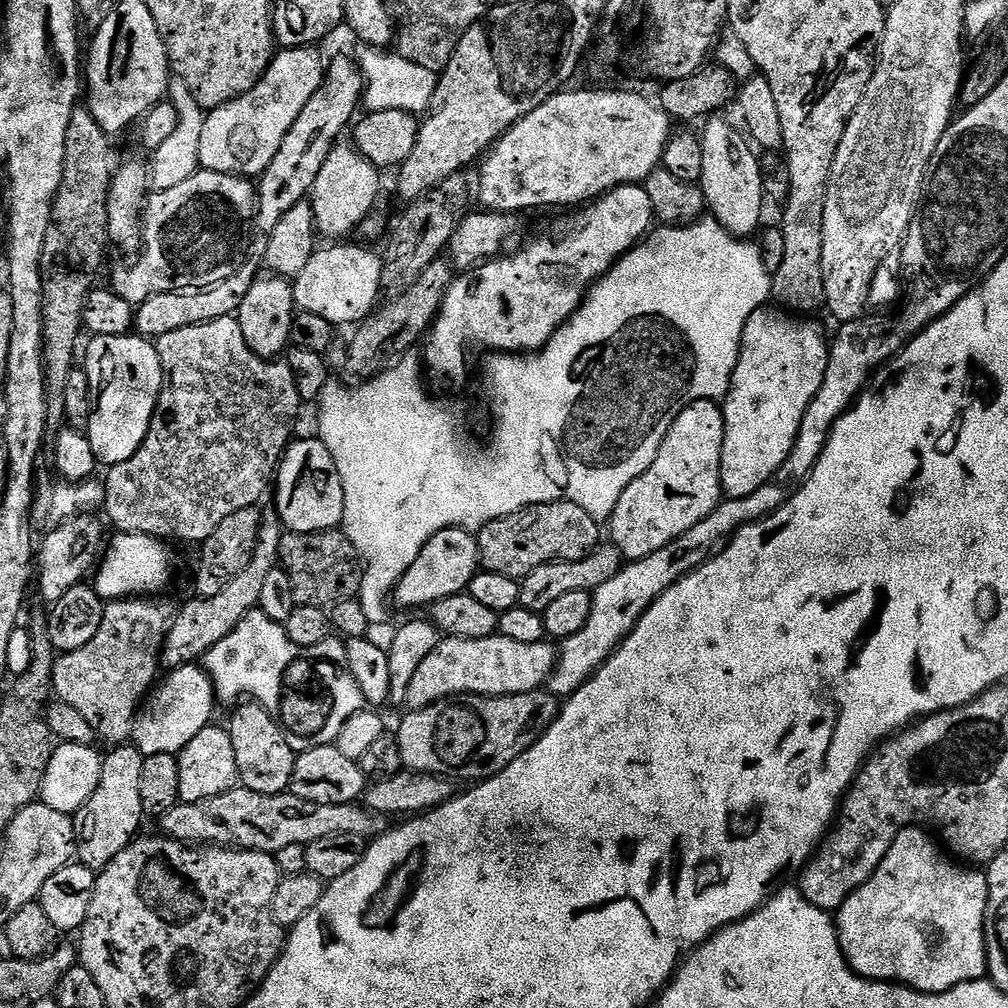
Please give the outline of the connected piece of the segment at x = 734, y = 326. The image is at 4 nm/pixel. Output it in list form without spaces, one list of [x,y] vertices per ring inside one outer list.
[[[701,218],[695,224],[683,226],[660,226],[649,231],[648,235],[631,248],[625,256],[608,271],[602,279],[597,280],[588,290],[580,309],[559,328],[550,338],[550,342],[539,352],[531,354],[492,354],[484,364],[484,388],[488,391],[488,400],[496,411],[496,433],[488,445],[479,444],[468,433],[468,420],[464,417],[464,408],[456,400],[435,400],[424,389],[420,381],[422,364],[412,354],[405,355],[392,367],[376,376],[365,379],[357,388],[343,388],[336,382],[329,382],[322,390],[318,401],[320,407],[319,439],[323,440],[326,450],[334,458],[334,466],[338,466],[338,474],[342,478],[344,491],[344,522],[342,531],[348,535],[350,542],[358,550],[364,577],[358,597],[362,610],[366,610],[369,625],[384,624],[388,620],[388,612],[384,603],[395,593],[396,583],[410,570],[410,566],[420,557],[424,544],[447,528],[467,528],[479,530],[503,516],[522,511],[529,504],[549,504],[555,500],[574,502],[574,506],[582,506],[586,514],[590,514],[597,522],[609,519],[618,502],[622,498],[622,490],[634,482],[654,462],[658,454],[658,446],[666,438],[674,418],[682,414],[686,406],[699,400],[723,401],[728,395],[728,387],[740,357],[740,343],[746,322],[754,310],[765,307],[772,294],[772,277],[762,262],[760,245],[749,242],[739,236],[732,236],[719,222],[711,218]]]

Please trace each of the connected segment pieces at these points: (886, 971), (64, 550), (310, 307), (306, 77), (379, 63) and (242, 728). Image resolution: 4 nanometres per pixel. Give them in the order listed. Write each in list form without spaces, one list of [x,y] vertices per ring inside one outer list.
[[[920,826],[901,830],[894,838],[890,850],[886,850],[886,858],[882,858],[872,877],[846,898],[846,902],[835,913],[834,919],[836,932],[840,936],[840,949],[844,951],[848,965],[860,976],[868,980],[895,982],[904,985],[905,988],[915,988],[917,992],[945,992],[962,982],[985,979],[988,970],[988,951],[984,941],[984,912],[988,908],[988,878],[983,871],[972,866],[961,866],[955,859],[949,858],[945,849],[931,835],[928,837],[923,831],[927,832]]]
[[[96,514],[73,516],[71,520],[66,520],[62,524],[55,525],[55,527],[51,529],[52,533],[45,538],[44,545],[42,545],[41,548],[39,545],[38,555],[34,560],[34,572],[38,577],[38,584],[40,580],[40,596],[42,599],[48,600],[47,602],[54,602],[58,598],[62,598],[62,594],[66,594],[66,590],[70,590],[75,584],[81,583],[81,581],[87,577],[84,575],[86,575],[88,571],[90,571],[89,573],[93,571],[94,565],[101,555],[102,545],[105,543],[105,525],[102,523],[102,520],[102,525],[100,525],[98,517],[99,515]]]
[[[336,242],[333,248],[321,247],[310,262],[306,262],[302,274],[295,276],[292,293],[300,312],[318,314],[335,326],[356,326],[372,315],[382,296],[380,283],[384,262],[370,249],[348,243],[352,242]]]
[[[319,47],[286,48],[277,51],[273,55],[270,66],[262,74],[262,78],[250,91],[226,102],[221,108],[211,109],[204,117],[202,126],[202,142],[198,146],[198,158],[200,168],[206,172],[221,172],[222,174],[234,174],[245,178],[259,178],[270,166],[274,154],[282,147],[282,141],[286,134],[290,134],[290,126],[302,114],[306,102],[318,94],[318,90],[324,81],[324,70],[326,67],[325,57],[320,57]]]
[[[364,46],[359,49],[360,53],[355,53],[354,59],[360,66],[360,73],[364,76],[364,99],[363,107],[368,112],[378,110],[406,110],[413,114],[424,114],[432,107],[432,99],[436,93],[437,73],[426,70],[426,66],[418,66],[392,50],[383,48],[373,48]]]
[[[244,702],[236,710],[232,721],[226,724],[226,730],[230,734],[230,742],[234,742],[234,762],[239,783],[258,794],[285,795],[291,786],[298,753],[290,746],[280,723],[260,704]]]

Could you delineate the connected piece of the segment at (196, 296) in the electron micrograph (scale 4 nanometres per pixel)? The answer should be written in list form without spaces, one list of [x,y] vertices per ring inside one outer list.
[[[248,258],[238,271],[230,274],[230,278],[218,282],[212,288],[154,294],[135,309],[135,331],[145,338],[159,338],[174,334],[174,330],[182,330],[186,326],[198,326],[202,322],[214,322],[227,316],[235,317],[242,306],[242,298],[246,298],[250,286],[254,286],[261,268],[259,259]]]

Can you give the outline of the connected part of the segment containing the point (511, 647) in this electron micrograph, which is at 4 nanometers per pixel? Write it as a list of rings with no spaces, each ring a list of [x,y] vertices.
[[[502,635],[486,638],[441,639],[433,652],[426,654],[408,687],[407,707],[425,708],[450,696],[509,696],[543,689],[556,669],[557,649],[551,643],[513,642]]]

